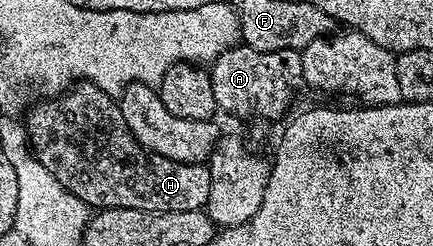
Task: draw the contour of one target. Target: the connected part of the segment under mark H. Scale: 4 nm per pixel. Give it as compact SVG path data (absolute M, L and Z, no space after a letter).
M81 81L63 93L37 100L35 104L27 110L26 120L31 152L66 191L72 192L93 210L137 209L147 213L169 213L194 211L207 206L210 199L210 171L207 164L178 163L174 159L166 159L166 155L158 155L142 147L142 143L130 135L126 119L122 119L119 100L113 94L102 91L102 87L93 85L91 81Z

